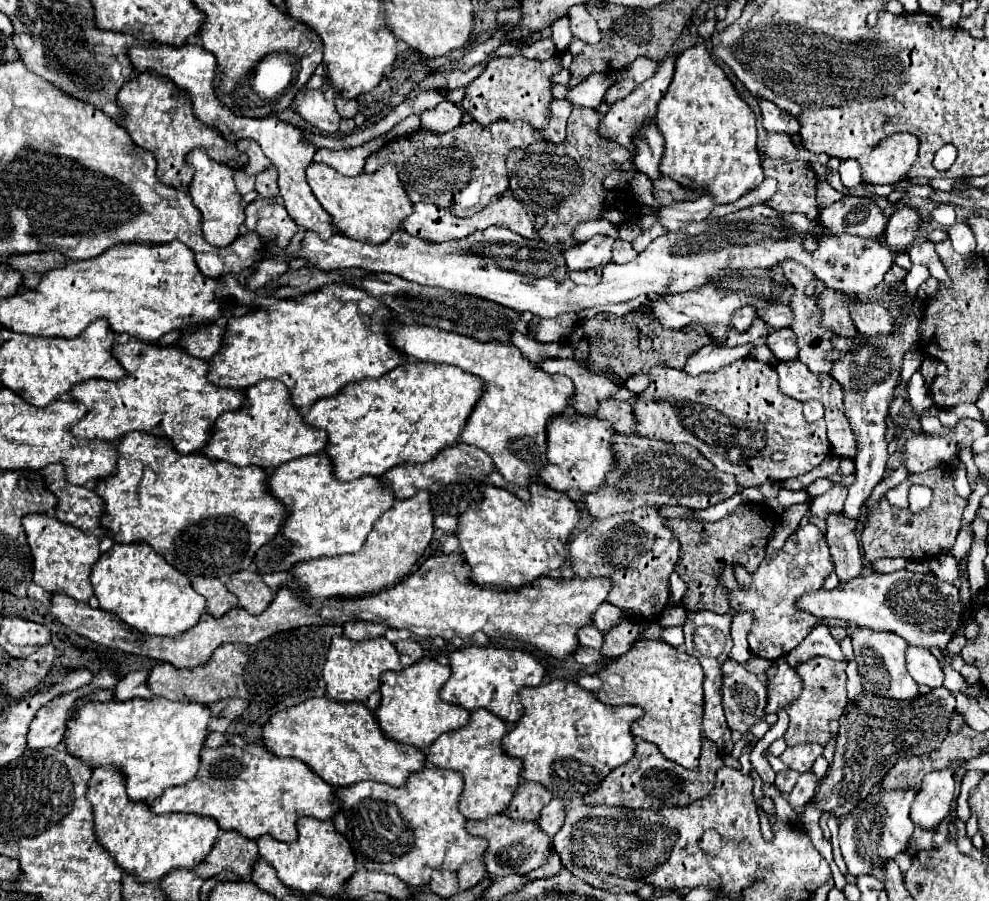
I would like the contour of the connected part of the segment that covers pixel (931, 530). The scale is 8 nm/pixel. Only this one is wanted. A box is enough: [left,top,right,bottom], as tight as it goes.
[860,467,966,561]

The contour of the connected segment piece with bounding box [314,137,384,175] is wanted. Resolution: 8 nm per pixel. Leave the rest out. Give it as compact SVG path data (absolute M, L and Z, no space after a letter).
M372 139L356 149L348 149L348 151L334 151L334 149L318 149L314 155L314 161L318 163L328 163L330 167L338 169L344 175L358 175L364 167L366 157L372 151L378 151L384 145L384 139Z

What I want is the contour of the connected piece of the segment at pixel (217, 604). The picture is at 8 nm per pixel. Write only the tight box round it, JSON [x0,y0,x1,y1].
[192,577,238,617]

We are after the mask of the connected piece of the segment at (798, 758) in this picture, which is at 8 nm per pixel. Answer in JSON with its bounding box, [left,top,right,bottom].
[780,745,824,771]

